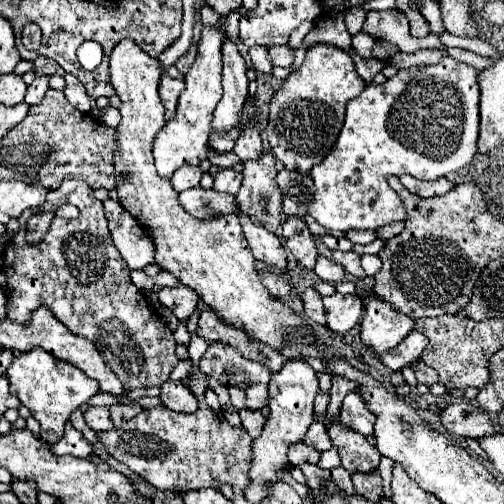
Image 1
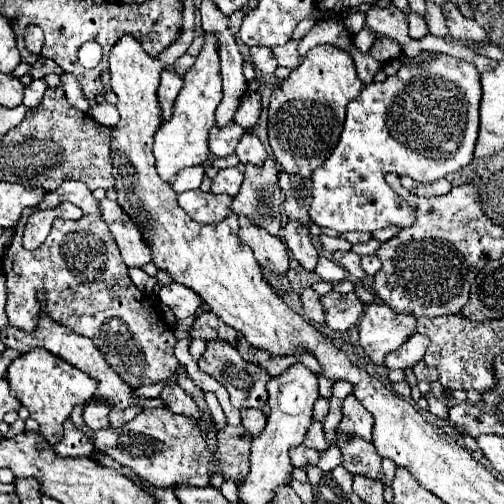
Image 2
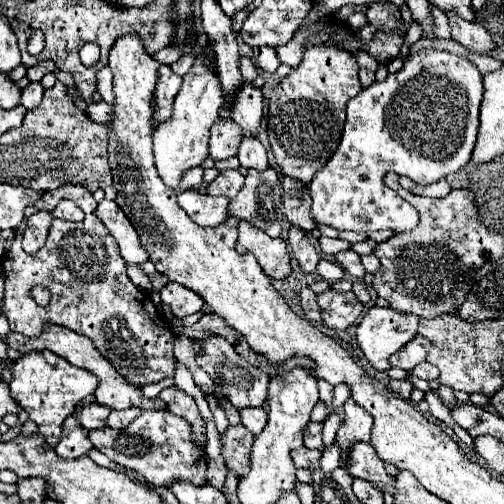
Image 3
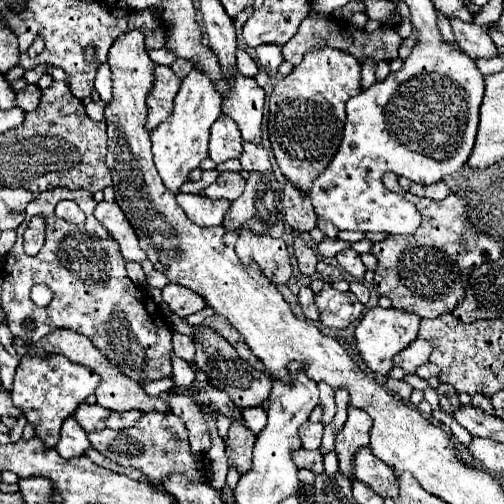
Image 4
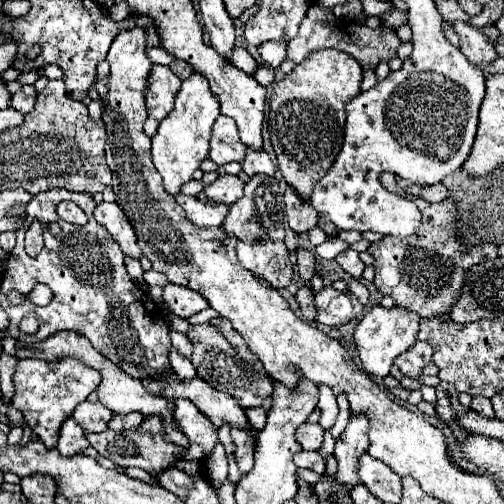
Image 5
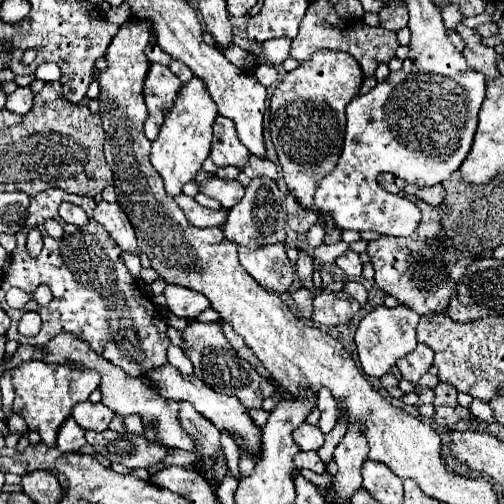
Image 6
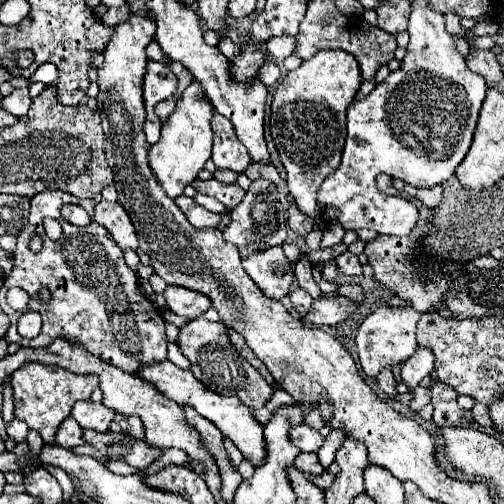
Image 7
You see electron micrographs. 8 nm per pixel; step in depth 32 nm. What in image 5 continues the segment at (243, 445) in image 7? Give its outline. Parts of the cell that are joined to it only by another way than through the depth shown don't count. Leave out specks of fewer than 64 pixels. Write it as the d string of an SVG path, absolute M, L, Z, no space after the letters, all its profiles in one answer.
M174 372L160 376L160 378L166 378L170 382L168 388L162 392L162 396L166 396L166 398L180 396L180 398L192 400L196 404L196 408L212 420L214 426L228 422L230 426L238 426L238 428L244 428L250 432L248 420L244 416L244 408L240 408L236 404L236 400L232 396L228 396L226 392L214 390L208 382L204 382L200 378L194 378L190 382L180 382L174 376Z

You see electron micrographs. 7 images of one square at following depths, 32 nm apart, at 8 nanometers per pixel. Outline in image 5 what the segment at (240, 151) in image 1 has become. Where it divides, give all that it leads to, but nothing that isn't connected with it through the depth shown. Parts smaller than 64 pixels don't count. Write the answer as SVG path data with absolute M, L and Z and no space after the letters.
M246 146L246 156L242 160L242 168L248 176L252 174L266 174L266 176L274 176L274 164L270 162L268 152L256 152L254 148Z

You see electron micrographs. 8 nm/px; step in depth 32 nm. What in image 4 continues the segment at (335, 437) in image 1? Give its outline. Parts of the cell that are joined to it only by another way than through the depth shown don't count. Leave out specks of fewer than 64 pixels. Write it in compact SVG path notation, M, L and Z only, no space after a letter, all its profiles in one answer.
M368 446L356 452L352 474L358 480L366 482L382 498L392 498L392 500L398 498L396 474L382 460L376 460L376 456L372 456L372 450Z

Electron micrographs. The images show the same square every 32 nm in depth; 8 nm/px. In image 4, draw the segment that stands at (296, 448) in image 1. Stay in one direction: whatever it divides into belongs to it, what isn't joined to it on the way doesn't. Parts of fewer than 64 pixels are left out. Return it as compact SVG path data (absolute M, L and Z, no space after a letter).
M300 448L292 454L292 460L298 468L308 468L312 472L322 472L324 466L322 466L322 452L320 450L306 450L306 448Z

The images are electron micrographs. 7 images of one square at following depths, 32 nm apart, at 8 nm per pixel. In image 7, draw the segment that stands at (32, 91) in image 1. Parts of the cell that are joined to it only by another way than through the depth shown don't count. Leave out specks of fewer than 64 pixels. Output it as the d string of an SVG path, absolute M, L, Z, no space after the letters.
M24 86L24 88L18 88L18 90L14 90L10 96L6 96L4 98L4 110L8 110L10 114L14 114L14 116L24 116L24 114L28 114L28 106L32 104L32 98L30 98L30 94L28 94L28 86Z

